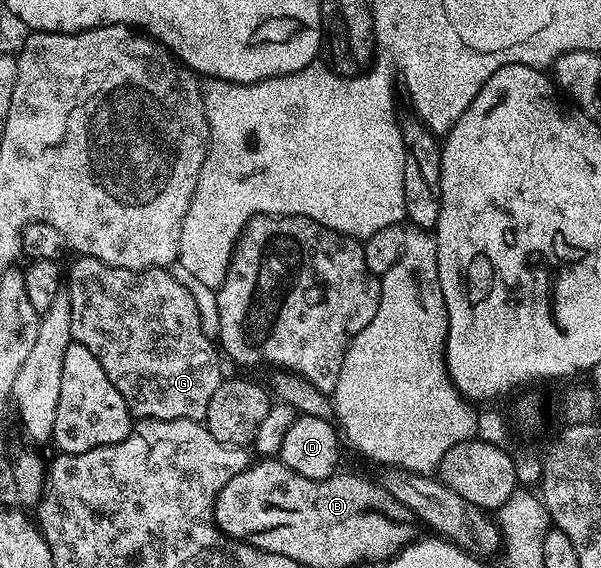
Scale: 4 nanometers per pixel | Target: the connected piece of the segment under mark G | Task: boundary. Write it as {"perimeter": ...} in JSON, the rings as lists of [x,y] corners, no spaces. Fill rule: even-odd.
{"perimeter":[[[76,256],[74,260],[71,270],[68,273],[66,270],[65,273],[65,296],[72,309],[72,342],[76,345],[89,347],[89,351],[93,351],[93,355],[97,355],[97,363],[101,363],[101,367],[105,367],[105,375],[109,375],[113,387],[117,387],[117,391],[121,391],[127,408],[131,410],[132,418],[172,421],[180,417],[202,422],[207,415],[209,399],[213,399],[213,391],[217,391],[219,384],[225,380],[225,373],[219,366],[220,354],[217,352],[216,342],[212,338],[211,342],[207,338],[206,331],[203,330],[203,317],[199,314],[199,305],[195,302],[194,295],[171,274],[171,271],[163,267],[158,269],[122,269],[121,267],[109,267],[92,257]]]}

